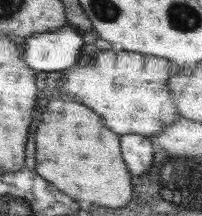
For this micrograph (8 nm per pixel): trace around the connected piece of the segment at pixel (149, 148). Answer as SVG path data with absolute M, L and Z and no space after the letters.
M126 134L122 140L122 156L131 176L142 176L154 162L155 149L149 137L141 134Z

